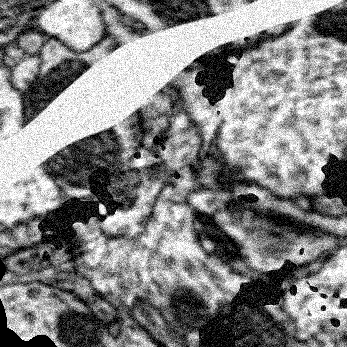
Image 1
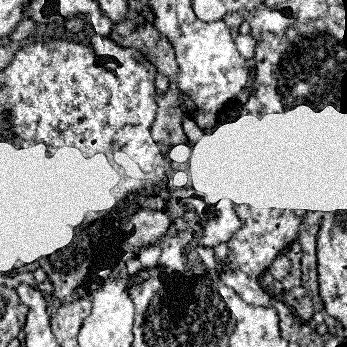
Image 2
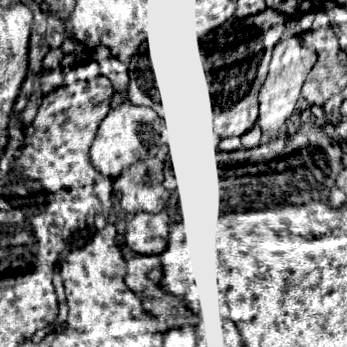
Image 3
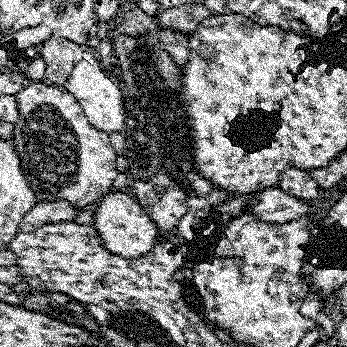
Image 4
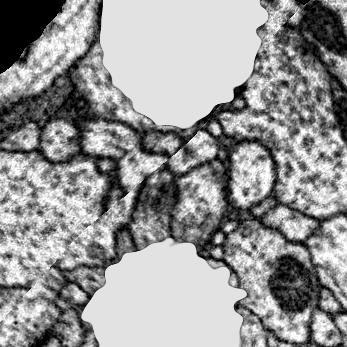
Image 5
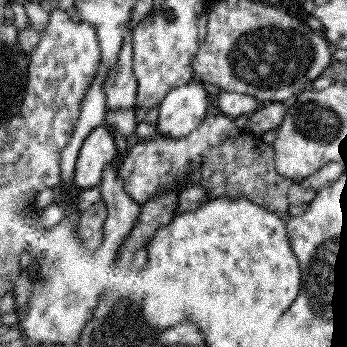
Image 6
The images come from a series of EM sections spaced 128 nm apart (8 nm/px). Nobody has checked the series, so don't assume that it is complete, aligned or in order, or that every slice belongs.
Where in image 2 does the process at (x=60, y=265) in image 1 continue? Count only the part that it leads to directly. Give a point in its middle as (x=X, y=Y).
(x=279, y=267)

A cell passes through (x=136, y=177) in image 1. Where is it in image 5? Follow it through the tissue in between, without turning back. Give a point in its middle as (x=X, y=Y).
(x=250, y=182)

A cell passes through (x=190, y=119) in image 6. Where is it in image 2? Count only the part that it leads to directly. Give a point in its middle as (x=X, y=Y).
(x=103, y=339)

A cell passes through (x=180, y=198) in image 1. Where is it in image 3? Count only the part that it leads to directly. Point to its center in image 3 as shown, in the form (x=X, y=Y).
(x=142, y=189)

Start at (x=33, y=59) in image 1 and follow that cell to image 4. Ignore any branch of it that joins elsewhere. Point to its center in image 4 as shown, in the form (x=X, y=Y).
(x=5, y=108)

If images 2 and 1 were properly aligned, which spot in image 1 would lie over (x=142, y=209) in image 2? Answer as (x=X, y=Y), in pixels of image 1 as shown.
(x=190, y=147)

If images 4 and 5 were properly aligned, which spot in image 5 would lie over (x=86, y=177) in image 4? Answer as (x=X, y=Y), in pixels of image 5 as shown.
(x=260, y=241)

